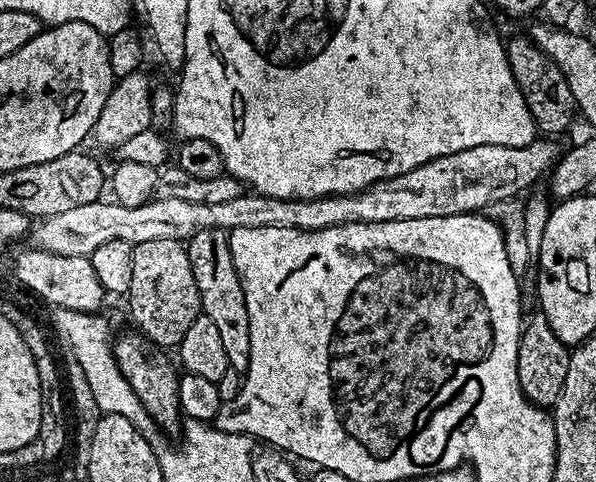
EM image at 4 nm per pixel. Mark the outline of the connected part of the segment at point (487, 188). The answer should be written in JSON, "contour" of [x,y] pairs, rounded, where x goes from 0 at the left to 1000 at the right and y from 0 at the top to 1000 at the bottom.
{"contour":[[[899,286],[886,303],[792,303],[792,311],[772,311],[765,320],[752,320],[701,344],[698,353],[685,353],[664,369],[651,369],[617,386],[609,398],[592,398],[582,407],[539,407],[522,415],[471,415],[431,402],[409,402],[403,411],[388,411],[383,419],[362,419],[362,427],[349,427],[342,419],[307,419],[302,411],[258,411],[248,423],[235,427],[208,427],[166,411],[161,419],[148,419],[148,427],[126,427],[109,444],[76,450],[70,465],[55,475],[55,512],[72,523],[101,527],[102,531],[151,531],[173,502],[206,498],[227,508],[235,502],[255,502],[262,494],[289,494],[307,502],[319,500],[336,477],[351,473],[414,473],[416,469],[483,469],[522,481],[544,477],[550,469],[577,469],[591,461],[671,461],[685,452],[738,452],[792,440],[807,442],[819,423],[832,423],[839,415],[856,415],[874,398],[888,400],[896,380],[911,361],[930,349],[940,324],[940,307],[928,299],[928,288]]]}

